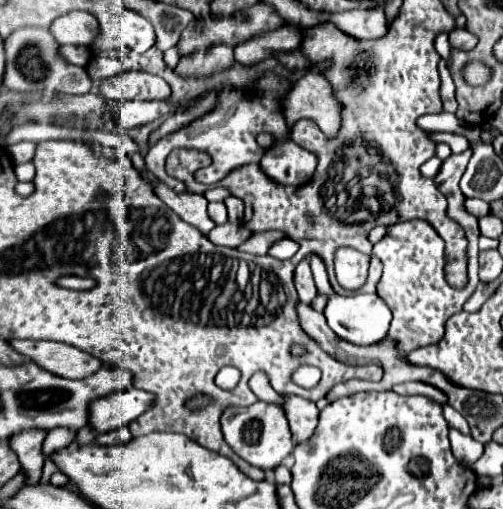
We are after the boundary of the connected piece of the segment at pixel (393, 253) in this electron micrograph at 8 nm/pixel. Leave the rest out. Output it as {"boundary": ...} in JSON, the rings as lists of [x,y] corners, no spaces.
{"boundary":[[[467,149],[461,155],[451,155],[449,159],[443,161],[443,167],[435,177],[439,191],[447,197],[448,216],[463,227],[465,237],[469,241],[469,245],[467,245],[467,285],[463,289],[455,289],[447,283],[447,279],[445,279],[445,259],[447,257],[443,251],[445,241],[435,233],[435,229],[427,221],[413,219],[413,221],[391,225],[387,229],[389,237],[385,235],[379,243],[373,245],[373,255],[377,259],[381,259],[381,263],[383,263],[383,277],[377,285],[377,295],[393,311],[393,321],[391,321],[391,329],[389,329],[387,337],[397,339],[403,359],[407,359],[407,353],[417,347],[437,343],[443,337],[445,321],[451,315],[463,311],[465,301],[471,297],[471,293],[475,291],[475,287],[479,283],[479,275],[477,275],[479,227],[477,227],[477,219],[465,211],[465,207],[463,207],[465,197],[459,189],[459,179],[465,173],[469,157],[471,157],[471,149]]]}

